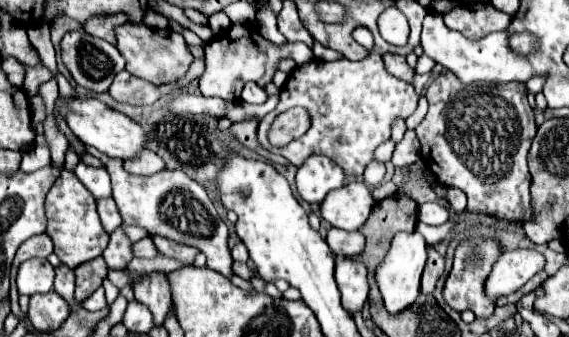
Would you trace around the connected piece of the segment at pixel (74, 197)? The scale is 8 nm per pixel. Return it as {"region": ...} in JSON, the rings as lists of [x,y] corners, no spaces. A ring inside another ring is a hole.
{"region":[[[61,171],[59,179],[47,193],[45,201],[47,209],[47,235],[55,243],[55,253],[61,259],[61,263],[75,269],[77,265],[91,261],[95,257],[101,257],[109,243],[107,231],[103,231],[103,225],[99,223],[99,215],[95,211],[95,199],[91,199],[91,191],[83,187],[83,183],[77,179],[71,171]]]}

